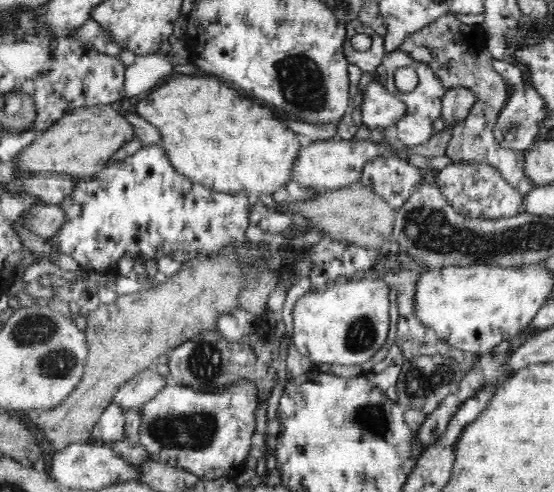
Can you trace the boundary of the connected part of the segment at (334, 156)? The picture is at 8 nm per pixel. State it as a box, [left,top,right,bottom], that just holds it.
[290,140,392,193]

